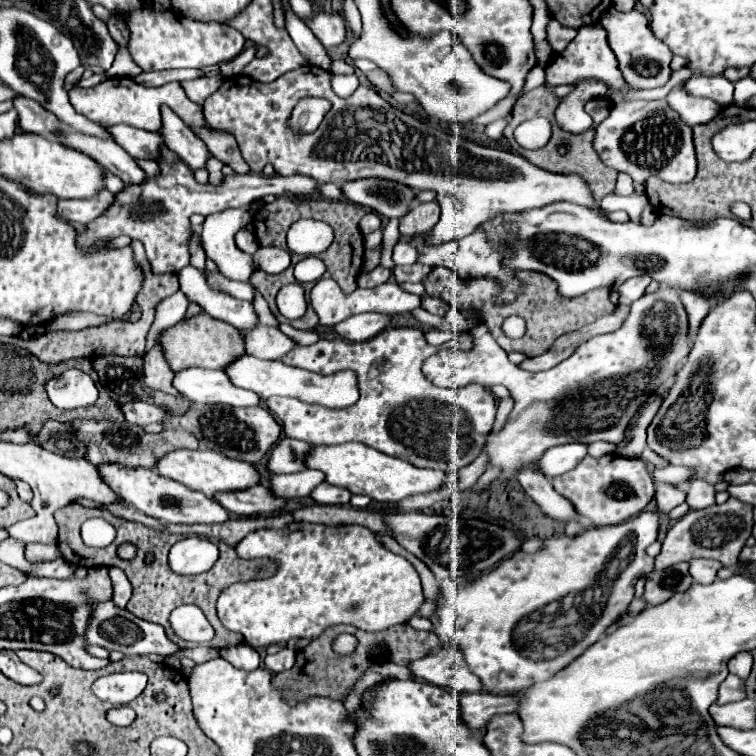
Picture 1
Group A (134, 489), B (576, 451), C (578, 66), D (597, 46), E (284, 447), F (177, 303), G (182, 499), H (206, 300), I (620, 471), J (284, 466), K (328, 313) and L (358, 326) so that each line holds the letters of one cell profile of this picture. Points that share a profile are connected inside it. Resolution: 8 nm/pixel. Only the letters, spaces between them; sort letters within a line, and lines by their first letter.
A G
B
C D
E J
F
H
I
K
L

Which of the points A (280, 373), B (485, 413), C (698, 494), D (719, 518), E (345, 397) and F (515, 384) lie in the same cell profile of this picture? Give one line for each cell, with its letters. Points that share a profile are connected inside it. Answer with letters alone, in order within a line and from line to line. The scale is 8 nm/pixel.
A E
B
C
D
F

